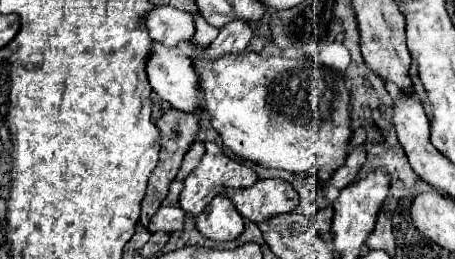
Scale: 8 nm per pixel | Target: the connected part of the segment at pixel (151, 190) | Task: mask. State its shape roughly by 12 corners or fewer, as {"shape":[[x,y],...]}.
{"shape":[[163,110],[157,168],[149,174],[141,222],[149,224],[167,196],[203,110]]}

